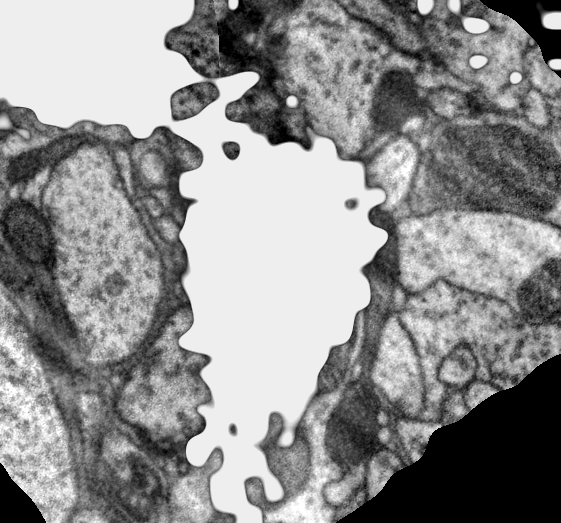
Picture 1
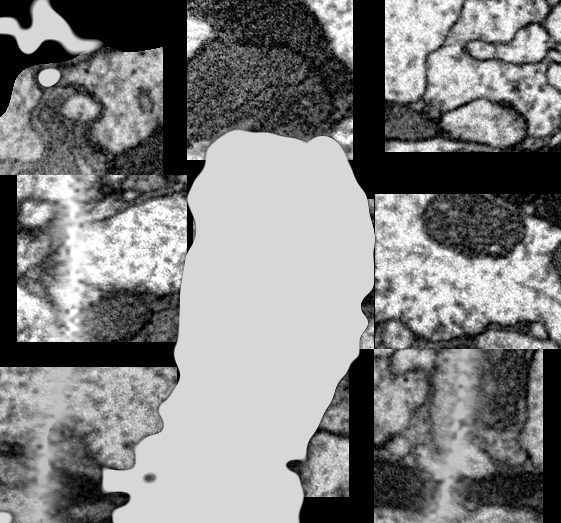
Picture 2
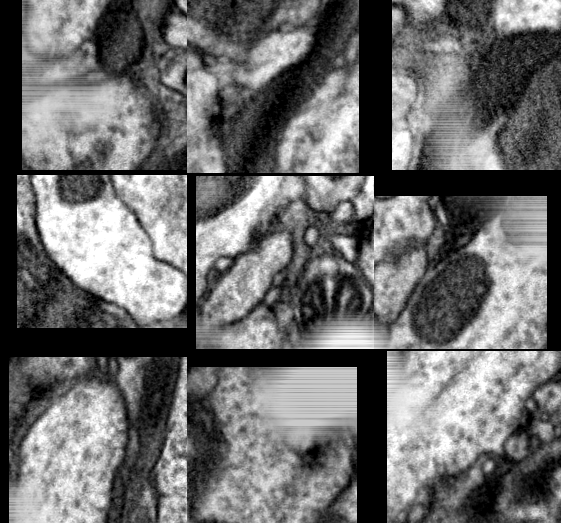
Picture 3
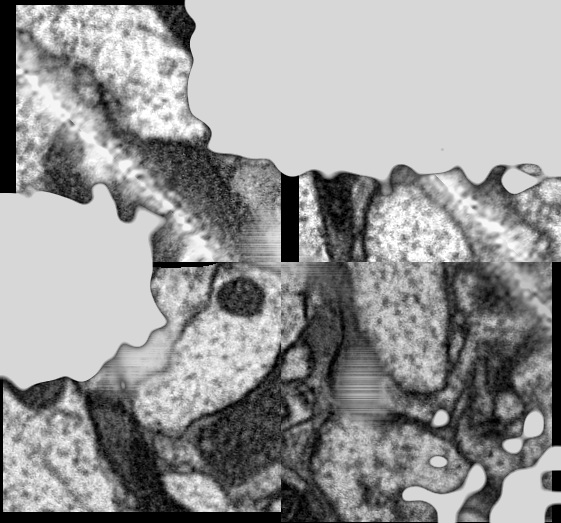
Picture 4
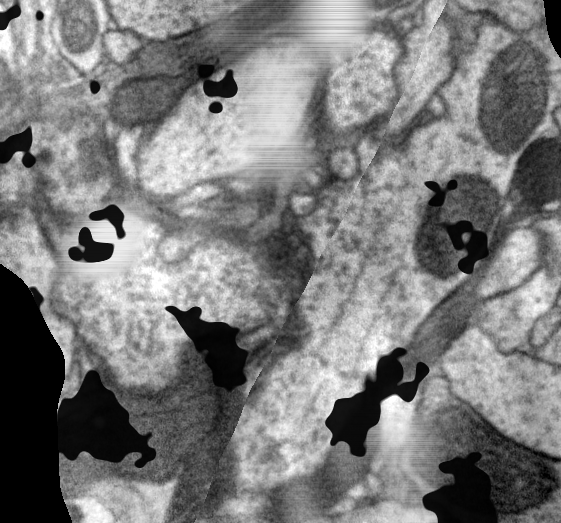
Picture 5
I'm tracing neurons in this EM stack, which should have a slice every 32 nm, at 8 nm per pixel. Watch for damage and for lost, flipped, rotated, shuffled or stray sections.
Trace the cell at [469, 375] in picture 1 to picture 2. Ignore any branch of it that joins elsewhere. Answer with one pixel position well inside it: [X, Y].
[530, 45]

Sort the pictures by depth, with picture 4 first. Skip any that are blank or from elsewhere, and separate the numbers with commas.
4, 3, 2, 5, 1

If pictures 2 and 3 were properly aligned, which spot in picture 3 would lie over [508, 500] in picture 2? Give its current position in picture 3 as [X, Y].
[347, 28]

